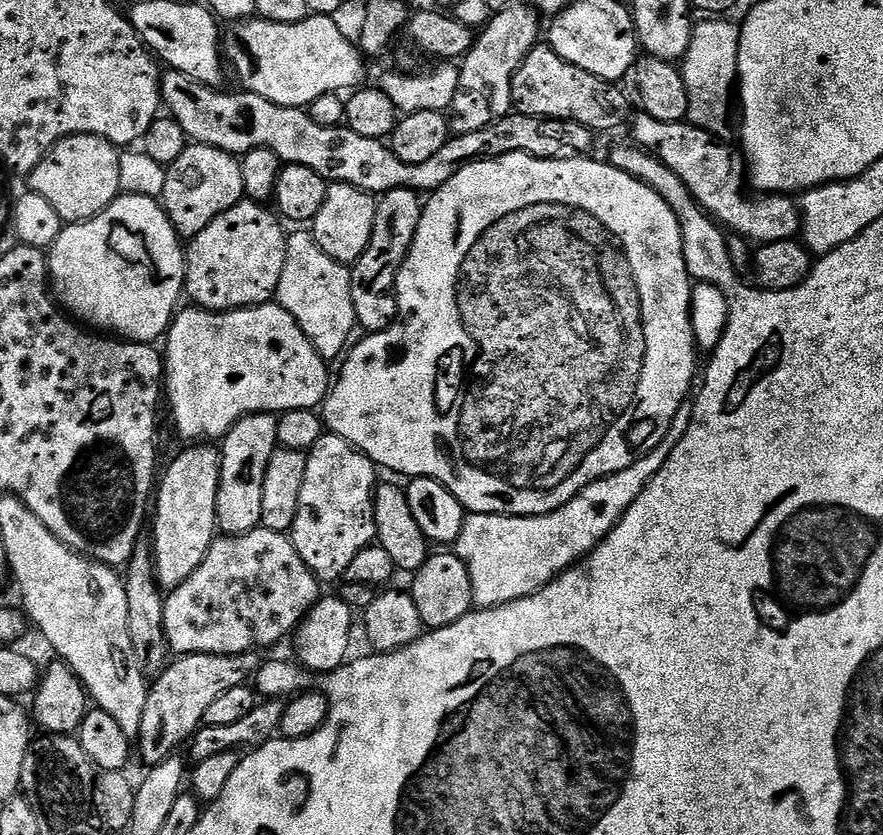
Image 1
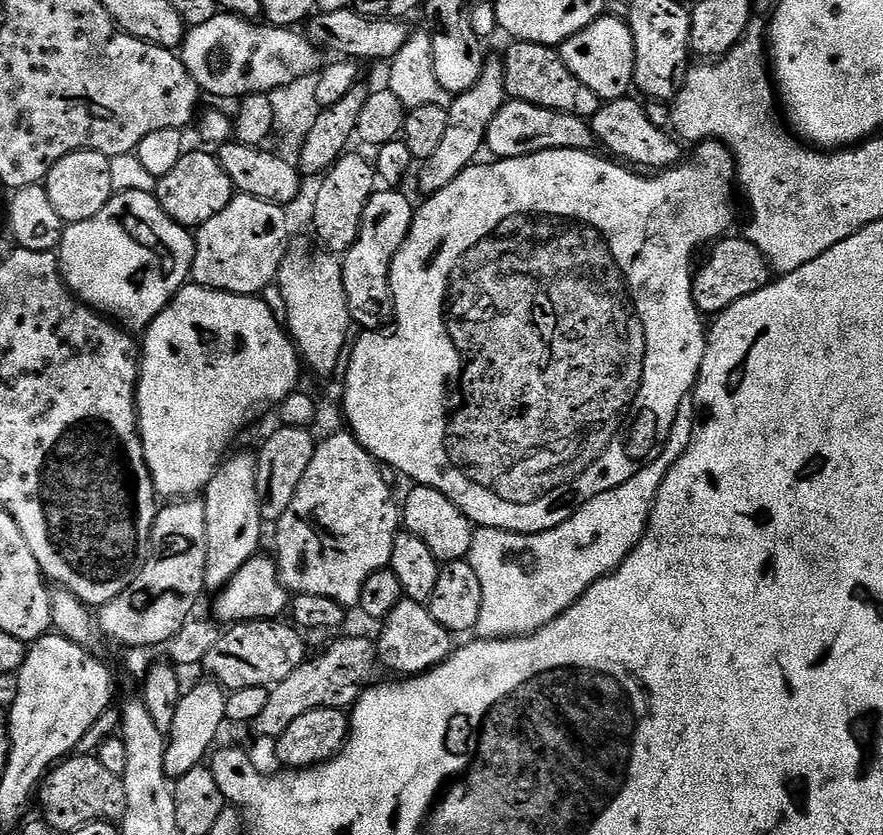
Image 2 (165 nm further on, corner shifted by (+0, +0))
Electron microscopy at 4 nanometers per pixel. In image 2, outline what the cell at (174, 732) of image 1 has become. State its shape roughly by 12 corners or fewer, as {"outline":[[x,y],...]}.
{"outline":[[283,619],[231,625],[202,668],[228,692],[271,689],[309,655]]}

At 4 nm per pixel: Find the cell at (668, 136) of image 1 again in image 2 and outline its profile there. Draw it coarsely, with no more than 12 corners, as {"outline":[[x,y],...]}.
{"outline":[[601,103],[590,117],[605,153],[644,170],[681,163],[681,145],[643,103]]}

